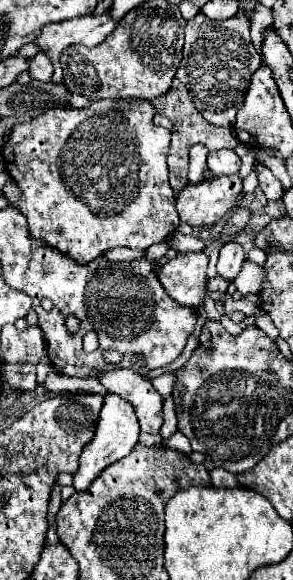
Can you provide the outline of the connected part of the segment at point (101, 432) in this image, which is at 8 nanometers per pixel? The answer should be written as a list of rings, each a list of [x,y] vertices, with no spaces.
[[[109,393],[105,395],[105,403],[101,407],[101,415],[99,415],[99,423],[95,429],[93,439],[89,441],[89,445],[85,445],[81,457],[79,457],[79,469],[77,473],[73,473],[73,487],[75,491],[85,491],[91,481],[109,465],[113,465],[117,459],[123,459],[139,440],[139,423],[133,406],[129,405],[129,401]]]

